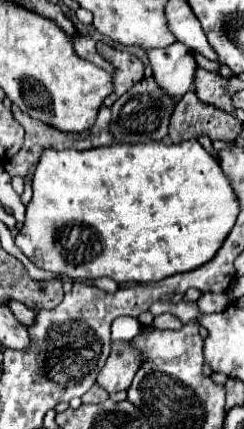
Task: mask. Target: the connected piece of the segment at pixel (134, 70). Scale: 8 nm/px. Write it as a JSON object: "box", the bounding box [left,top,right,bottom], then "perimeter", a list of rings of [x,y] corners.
{"box":[99,47,143,107],"perimeter":[[[107,47],[99,53],[115,67],[115,75],[113,75],[113,93],[103,101],[105,107],[111,107],[115,103],[115,99],[119,99],[125,91],[129,91],[137,81],[143,79],[143,63],[139,61],[139,57],[135,57],[133,53],[115,49],[115,47]]]}

